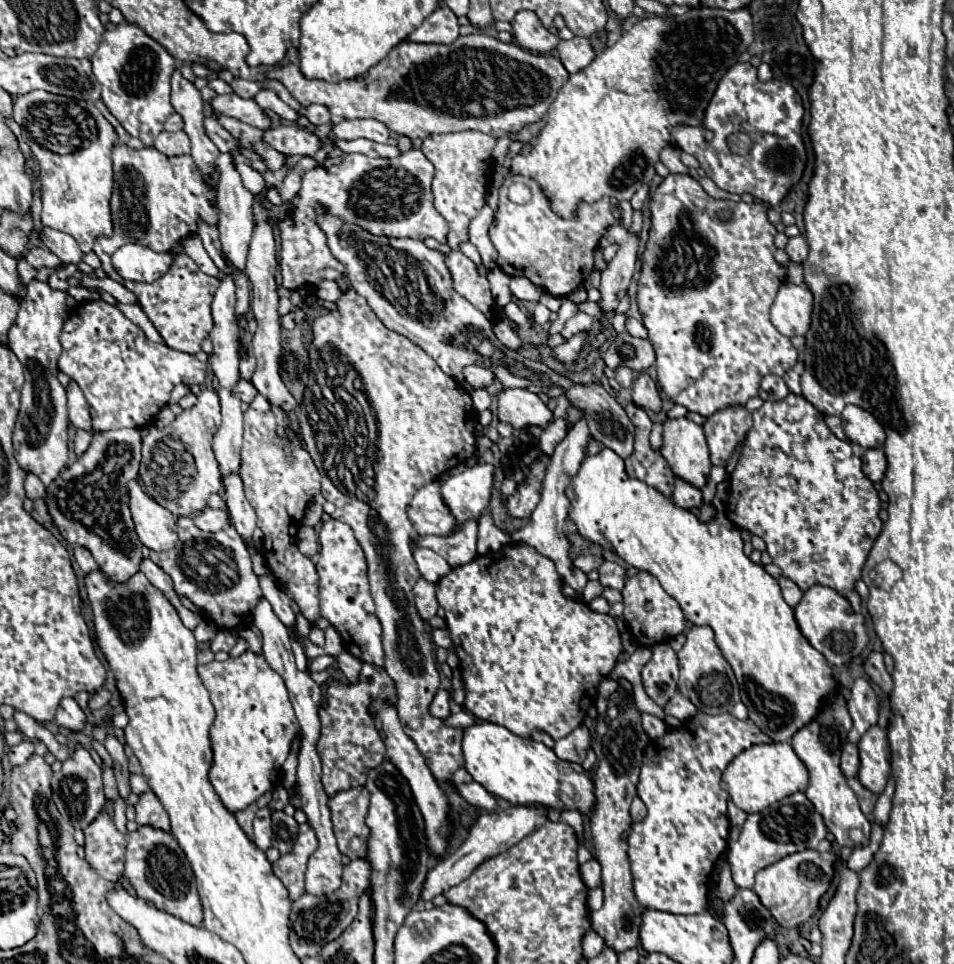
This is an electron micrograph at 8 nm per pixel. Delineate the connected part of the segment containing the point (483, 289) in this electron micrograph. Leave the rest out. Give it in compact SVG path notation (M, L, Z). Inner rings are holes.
M452 250L446 257L448 257L448 267L452 269L452 279L454 279L456 291L494 321L496 319L496 315L492 313L494 299L490 295L487 278L478 275L474 261L470 261L466 255L455 253Z

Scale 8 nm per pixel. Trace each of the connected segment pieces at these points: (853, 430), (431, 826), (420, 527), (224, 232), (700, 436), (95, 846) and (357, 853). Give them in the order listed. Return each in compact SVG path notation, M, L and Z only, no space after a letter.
M846 405L846 409L842 411L842 423L846 437L864 449L882 447L886 441L882 425L874 419L872 413L868 413L858 405Z
M374 701L372 703L372 715L374 715L374 721L376 721L376 729L380 733L380 737L384 739L384 745L386 745L386 757L390 759L390 763L404 775L404 779L410 783L410 789L414 793L414 799L424 815L424 821L426 821L426 837L428 837L428 845L432 849L432 853L438 857L444 853L446 849L446 839L450 837L450 825L448 825L448 819L446 819L446 813L448 813L448 801L446 801L446 795L442 793L442 789L438 787L436 779L432 777L428 765L424 763L424 757L420 755L416 743L404 733L400 721L398 721L398 715L396 715L396 709L392 705L386 705L386 703L380 703L380 701Z
M432 481L424 485L408 505L408 519L418 535L448 535L454 531L452 517L440 501L440 483Z
M220 155L216 159L216 165L220 169L220 185L218 185L218 231L220 231L220 243L222 243L222 251L226 255L228 265L236 271L236 273L244 273L246 267L246 257L248 257L248 249L250 249L250 239L252 239L252 231L254 231L254 213L252 213L252 205L254 205L254 197L252 193L242 185L240 175L234 169L232 163L232 155Z
M682 417L664 421L662 457L668 461L676 477L702 489L710 477L710 453L702 425Z
M106 809L84 829L84 855L92 869L106 881L118 881L124 871L126 835L116 829Z
M356 787L348 791L336 793L328 801L328 807L332 811L332 823L334 823L334 835L338 839L338 849L342 855L348 855L350 859L366 857L366 839L368 839L368 827L364 823L364 817L368 813L368 791L366 787Z

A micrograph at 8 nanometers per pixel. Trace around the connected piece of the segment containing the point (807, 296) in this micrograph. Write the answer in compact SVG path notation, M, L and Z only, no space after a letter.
M784 283L772 303L770 321L786 337L806 335L810 329L812 307L814 297L806 285Z

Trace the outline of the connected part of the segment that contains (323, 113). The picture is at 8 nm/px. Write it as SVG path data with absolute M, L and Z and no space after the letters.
M308 105L302 109L302 115L312 123L312 125L324 125L324 123L330 123L332 121L332 113L328 107L324 105Z

